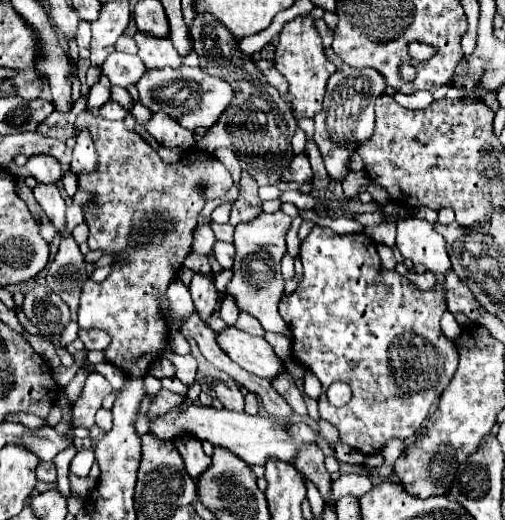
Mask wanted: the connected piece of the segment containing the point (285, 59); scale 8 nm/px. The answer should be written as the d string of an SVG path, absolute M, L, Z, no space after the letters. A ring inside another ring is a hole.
M296 17L292 21L288 21L284 25L284 29L280 31L280 41L276 47L276 57L274 57L274 67L286 77L288 85L290 85L290 105L292 105L292 113L298 119L304 117L314 117L316 113L322 111L322 99L324 99L324 91L326 91L326 83L328 77L336 71L336 65L330 63L324 57L324 47L322 47L322 39L314 27L314 19L312 17Z

